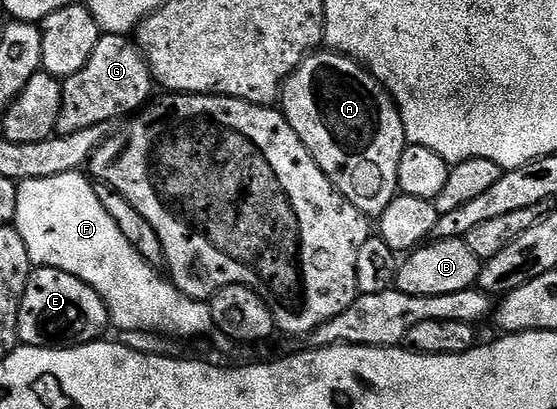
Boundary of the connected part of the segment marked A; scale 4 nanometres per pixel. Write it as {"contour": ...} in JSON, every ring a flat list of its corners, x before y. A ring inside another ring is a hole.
{"contour":[[316,50,303,60,303,64,284,83,281,110,297,137,301,137,305,149,309,149,313,161,317,161,317,165,325,173,325,177,329,177,335,188,349,202,357,205,363,215,378,217,385,205,395,199,399,191,397,165,401,165,401,153,409,145,407,134,391,94,363,64,339,54,338,51]]}

